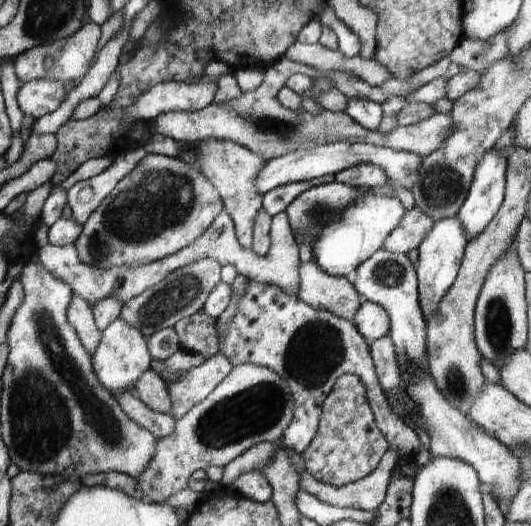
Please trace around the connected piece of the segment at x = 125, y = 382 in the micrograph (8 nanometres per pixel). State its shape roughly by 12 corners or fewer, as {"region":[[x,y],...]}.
{"region":[[120,316],[93,362],[113,394],[133,390],[153,356],[138,328]]}

